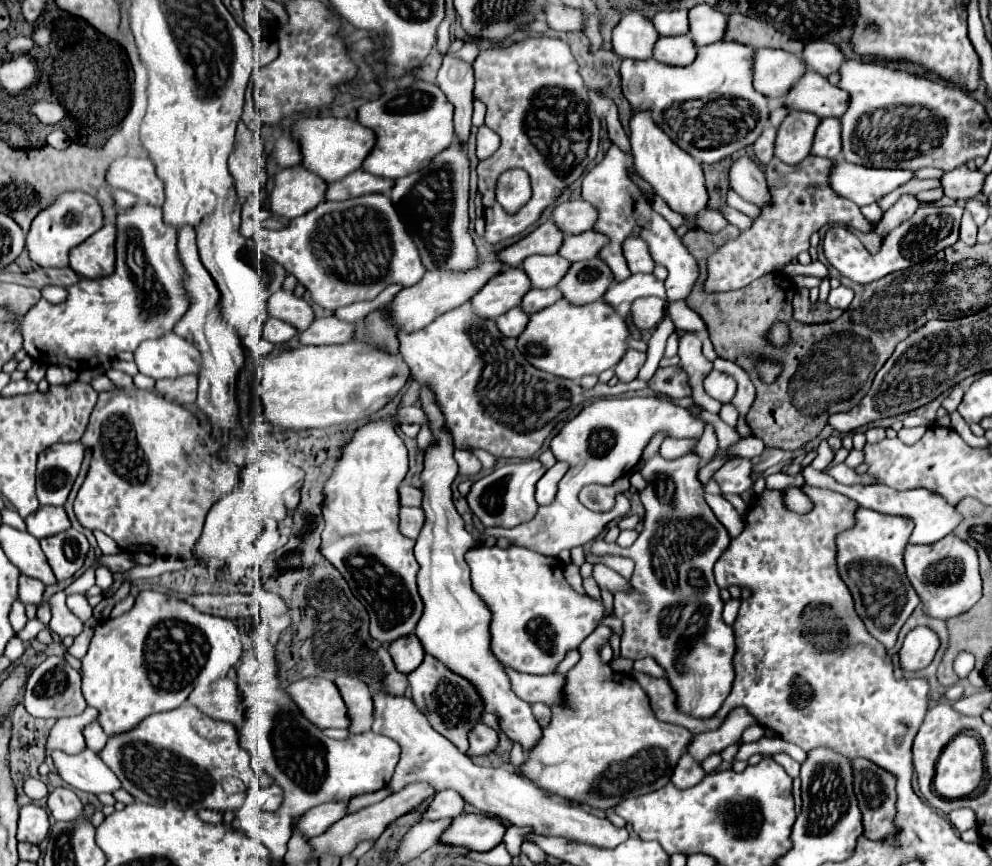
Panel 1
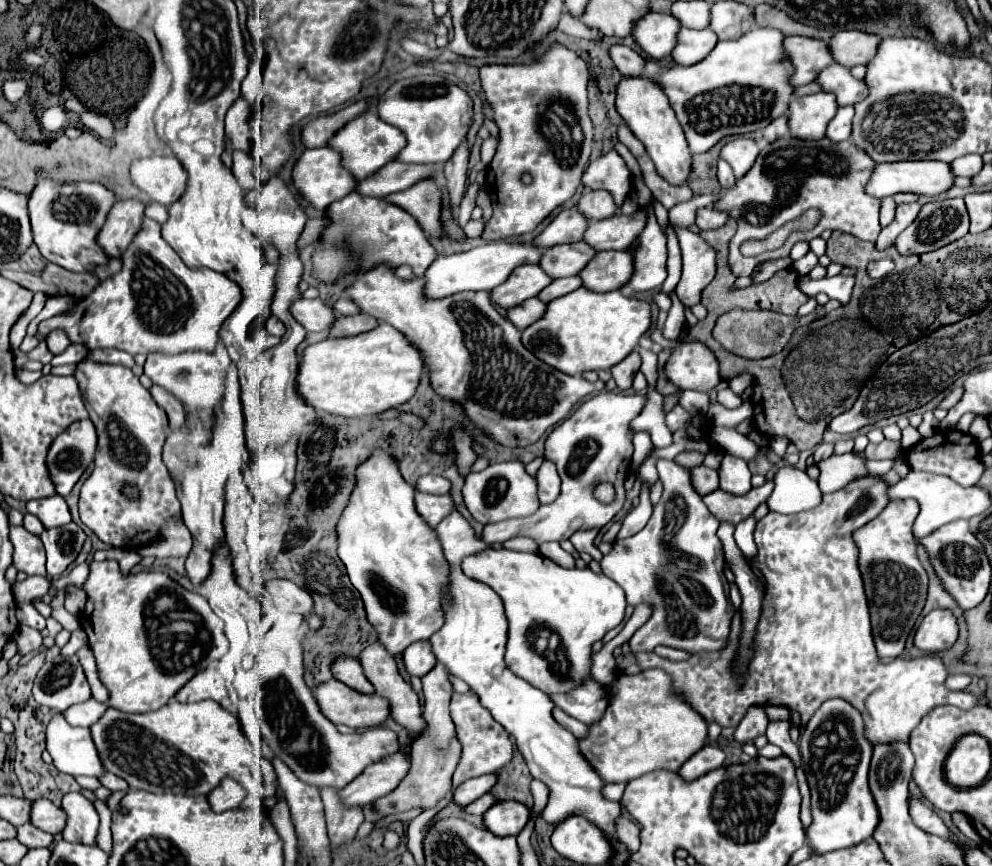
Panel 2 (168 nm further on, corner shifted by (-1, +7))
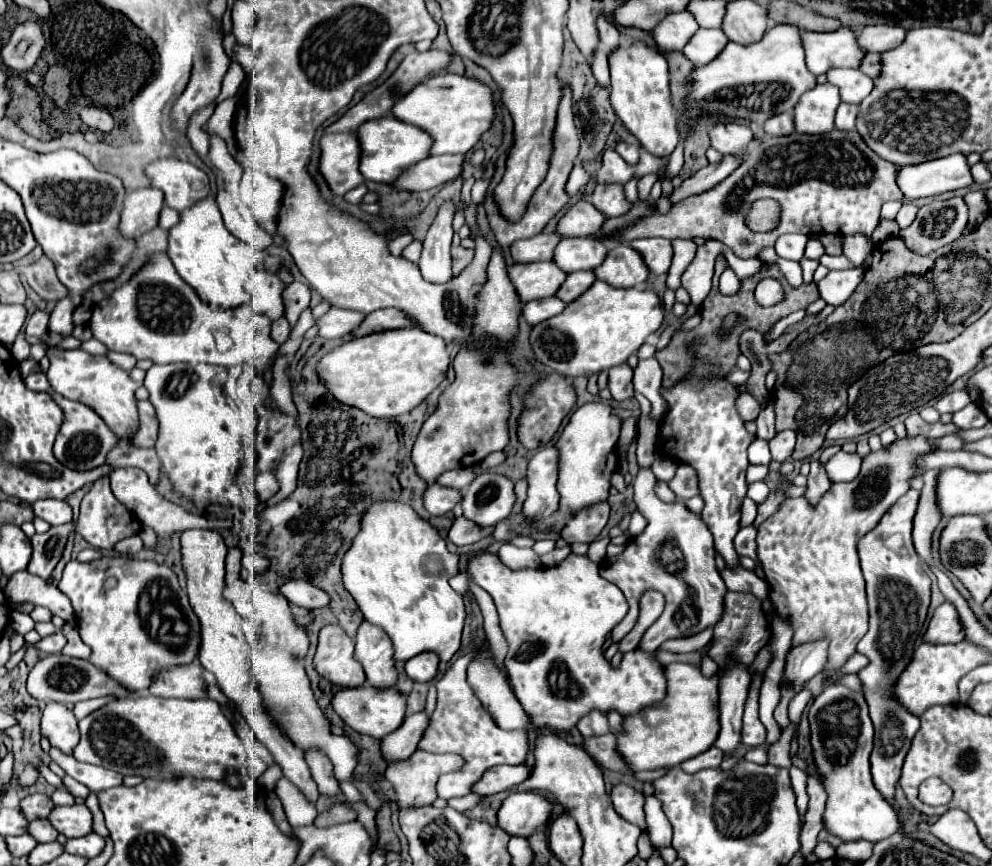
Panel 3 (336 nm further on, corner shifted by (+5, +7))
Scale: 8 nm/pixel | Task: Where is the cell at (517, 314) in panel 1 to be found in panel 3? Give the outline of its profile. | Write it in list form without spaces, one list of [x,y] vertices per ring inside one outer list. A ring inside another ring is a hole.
[[[555,296],[553,298],[545,298],[545,300],[533,300],[533,302],[525,304],[523,318],[529,324],[539,324],[539,322],[545,322],[545,320],[561,314],[565,310],[565,306],[567,304],[563,300],[557,300]]]

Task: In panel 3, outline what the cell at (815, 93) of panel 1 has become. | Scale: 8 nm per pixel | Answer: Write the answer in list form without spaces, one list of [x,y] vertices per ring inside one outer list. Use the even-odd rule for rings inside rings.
[[[833,68],[827,72],[827,78],[831,84],[839,86],[841,100],[849,104],[861,104],[865,96],[873,90],[873,80],[863,74],[861,70],[849,70],[849,68]]]

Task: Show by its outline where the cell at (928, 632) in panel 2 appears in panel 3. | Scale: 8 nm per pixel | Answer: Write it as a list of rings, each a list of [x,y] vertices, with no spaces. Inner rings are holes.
[[[943,602],[935,610],[923,634],[923,640],[929,644],[953,644],[953,642],[961,642],[963,638],[965,638],[965,632],[957,616],[957,610],[953,608],[951,602]]]

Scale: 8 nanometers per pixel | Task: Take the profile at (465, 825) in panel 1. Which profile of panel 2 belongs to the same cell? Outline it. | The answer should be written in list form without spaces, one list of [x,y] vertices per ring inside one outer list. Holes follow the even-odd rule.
[[[507,800],[493,804],[483,814],[483,824],[495,836],[517,836],[529,818],[529,808],[519,802]]]

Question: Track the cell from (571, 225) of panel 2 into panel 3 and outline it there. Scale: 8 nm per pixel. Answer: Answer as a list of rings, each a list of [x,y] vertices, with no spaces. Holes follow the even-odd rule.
[[[579,200],[561,218],[561,222],[557,224],[557,232],[561,236],[589,236],[589,234],[597,234],[601,230],[601,224],[605,224],[605,220],[607,220],[607,216],[601,214],[591,202]]]

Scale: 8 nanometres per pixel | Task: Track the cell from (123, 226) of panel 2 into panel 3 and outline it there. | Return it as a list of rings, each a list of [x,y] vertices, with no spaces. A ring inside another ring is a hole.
[[[141,188],[127,194],[119,230],[125,238],[139,238],[159,224],[165,200],[159,188]]]

